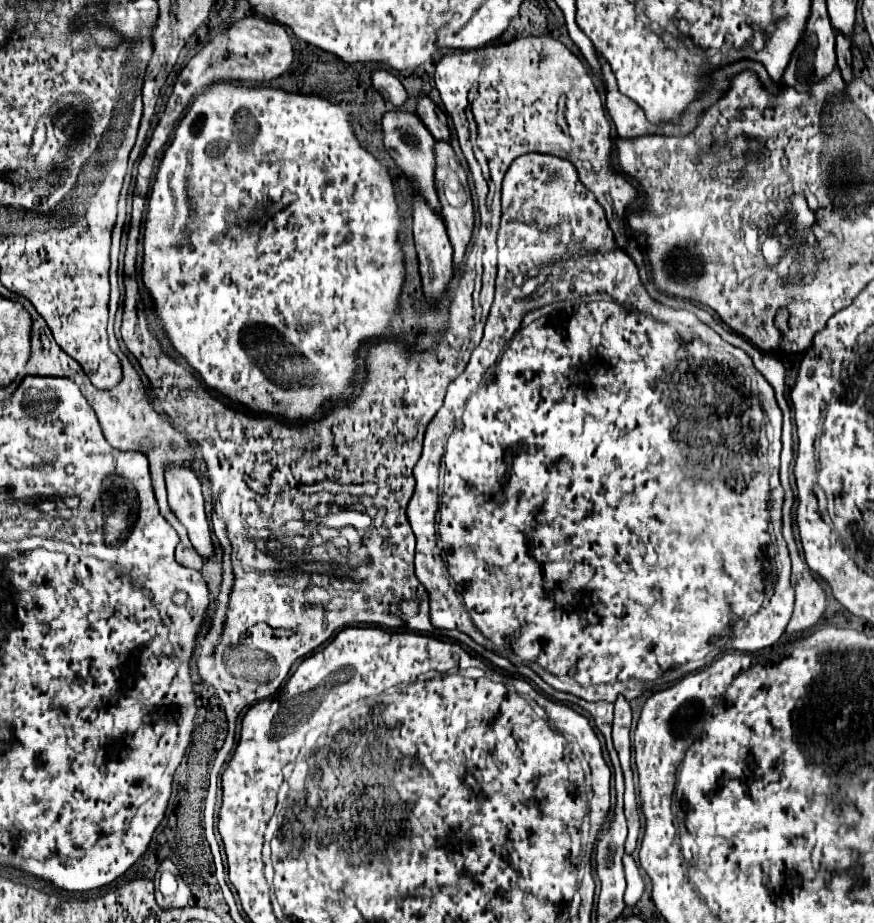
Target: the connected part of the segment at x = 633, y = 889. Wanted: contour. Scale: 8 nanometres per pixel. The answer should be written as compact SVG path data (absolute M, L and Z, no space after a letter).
M628 854L624 856L624 870L626 870L626 882L628 882L624 900L628 906L634 906L640 900L640 896L644 894L644 880L640 876L640 870L638 870L634 858Z

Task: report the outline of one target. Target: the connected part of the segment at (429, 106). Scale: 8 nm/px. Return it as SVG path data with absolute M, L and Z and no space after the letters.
M420 96L420 100L418 100L418 116L422 118L422 122L426 124L426 128L430 130L430 134L436 140L450 140L446 114L436 104L432 104L430 98Z

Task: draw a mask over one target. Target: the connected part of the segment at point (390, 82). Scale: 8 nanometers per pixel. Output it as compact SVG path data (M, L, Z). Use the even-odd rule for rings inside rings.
M386 68L372 72L372 86L382 94L384 100L392 102L396 108L402 108L408 100L408 92L400 84L400 80L392 72L388 72Z

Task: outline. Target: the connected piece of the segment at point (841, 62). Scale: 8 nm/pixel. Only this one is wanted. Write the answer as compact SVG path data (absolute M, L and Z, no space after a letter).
M842 34L836 36L836 58L838 58L838 68L842 72L842 78L846 84L852 80L852 54L850 54L850 40L844 38Z

